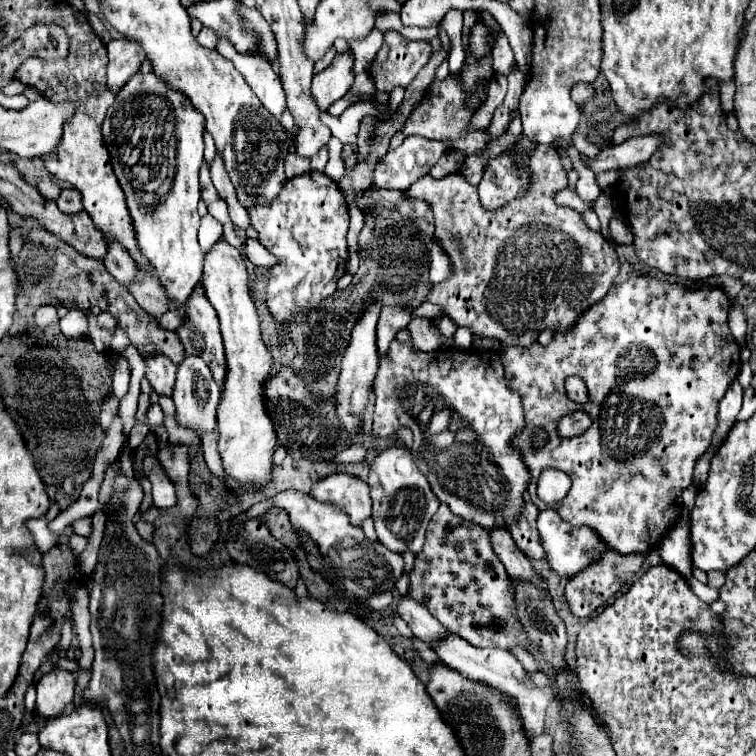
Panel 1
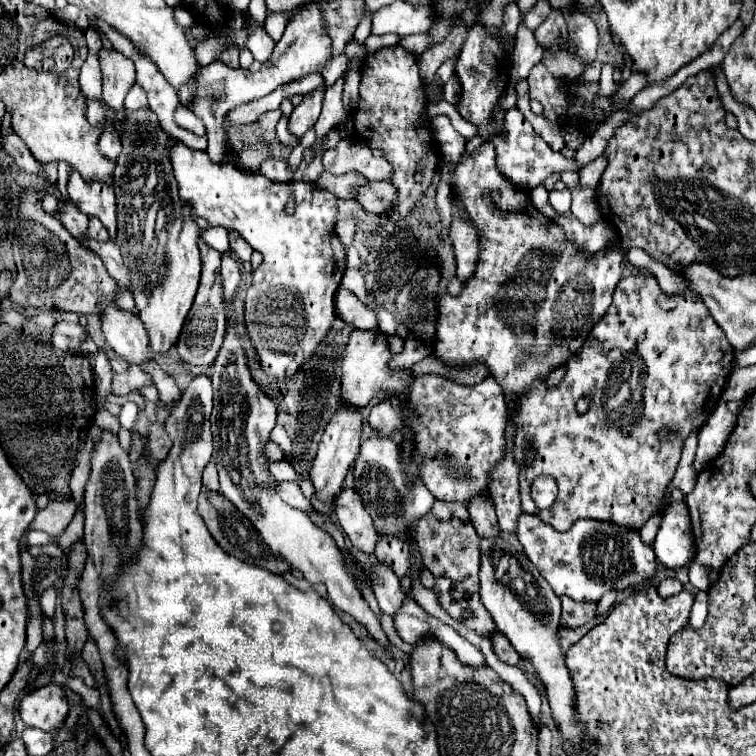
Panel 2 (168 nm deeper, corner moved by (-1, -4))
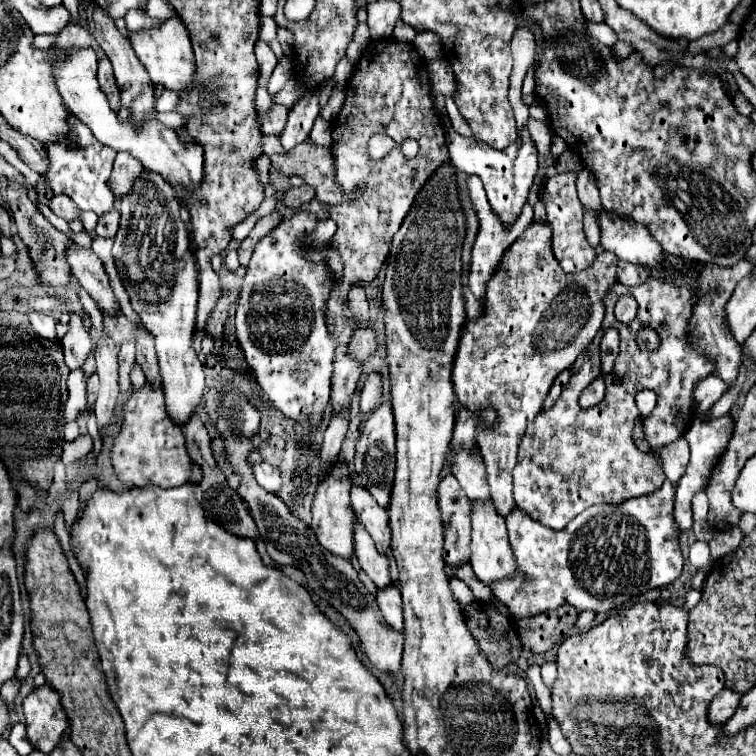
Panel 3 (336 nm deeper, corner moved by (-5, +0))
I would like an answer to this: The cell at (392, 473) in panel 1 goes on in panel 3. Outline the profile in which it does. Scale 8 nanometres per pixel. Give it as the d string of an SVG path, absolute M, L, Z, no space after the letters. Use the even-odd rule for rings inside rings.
M389 402L379 404L365 422L361 438L357 440L355 472L361 478L361 486L365 486L371 492L377 504L387 508L391 486L393 486L393 472L395 472L395 422L393 422L393 410Z

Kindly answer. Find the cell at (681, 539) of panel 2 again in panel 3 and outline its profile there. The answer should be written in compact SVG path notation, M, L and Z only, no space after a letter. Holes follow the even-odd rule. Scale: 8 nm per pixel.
M723 416L723 418L717 418L717 420L709 420L709 422L693 418L687 432L683 434L683 438L689 442L689 448L691 448L691 460L689 460L689 466L687 466L683 478L677 484L677 496L675 496L675 522L679 524L681 530L691 528L691 524L693 524L691 498L697 492L705 490L705 484L709 482L709 476L711 476L711 468L721 458L721 452L725 452L725 448L729 444L729 438L731 438L731 432L733 432L733 418Z

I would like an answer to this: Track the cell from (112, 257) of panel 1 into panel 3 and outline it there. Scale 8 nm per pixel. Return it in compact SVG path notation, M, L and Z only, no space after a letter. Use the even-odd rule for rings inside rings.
M71 116L69 140L45 144L45 152L49 158L49 170L41 176L47 180L47 186L53 194L67 194L81 210L93 210L97 216L115 208L115 198L107 186L107 180L111 176L117 152L113 152L113 148L109 148L107 144L101 144L93 136L93 132L89 132L87 124L81 124L75 116Z

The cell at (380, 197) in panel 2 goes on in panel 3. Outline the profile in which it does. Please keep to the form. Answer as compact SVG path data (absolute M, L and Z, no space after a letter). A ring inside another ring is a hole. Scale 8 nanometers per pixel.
M263 136L263 144L261 144L263 154L269 156L272 165L281 172L281 174L289 174L289 176L301 176L311 188L315 188L317 198L325 204L337 204L337 200L345 200L347 196L341 194L337 182L335 182L335 170L333 170L333 160L331 160L331 152L325 146L311 145L308 143L298 144L290 151L283 150L277 136Z

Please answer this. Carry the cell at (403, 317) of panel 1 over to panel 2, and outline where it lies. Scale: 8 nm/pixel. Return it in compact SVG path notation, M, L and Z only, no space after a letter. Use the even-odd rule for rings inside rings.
M357 330L351 334L347 350L343 354L343 376L341 376L341 400L345 404L351 404L355 408L367 408L379 394L387 394L387 396L395 396L401 390L405 390L411 384L411 370L401 368L401 370L393 370L389 366L391 362L391 350L389 350L389 334L385 332L373 332L373 330Z

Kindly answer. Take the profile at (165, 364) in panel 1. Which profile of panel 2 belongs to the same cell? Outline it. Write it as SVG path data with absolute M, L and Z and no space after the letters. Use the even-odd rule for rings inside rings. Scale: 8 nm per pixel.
M107 306L103 316L103 332L109 346L131 366L145 366L155 360L149 348L149 334L139 316L121 310L119 306Z

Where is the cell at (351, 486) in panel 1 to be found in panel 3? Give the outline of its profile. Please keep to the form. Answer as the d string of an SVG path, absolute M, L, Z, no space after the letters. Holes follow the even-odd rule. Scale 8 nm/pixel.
M351 486L351 506L357 512L357 520L367 528L367 532L375 540L379 554L385 554L391 544L387 510L381 508L363 486Z

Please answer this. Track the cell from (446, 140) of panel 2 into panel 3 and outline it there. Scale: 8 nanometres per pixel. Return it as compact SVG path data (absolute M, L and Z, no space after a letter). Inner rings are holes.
M469 176L469 194L471 194L471 200L475 204L477 218L479 218L479 234L477 234L477 240L475 240L475 246L473 246L473 258L471 258L469 290L473 292L473 296L479 302L483 302L483 298L485 298L485 284L489 282L489 276L493 276L493 272L497 270L497 264L501 262L501 256L503 256L505 248L509 248L509 244L513 244L513 240L517 240L523 234L523 230L533 222L533 208L529 204L525 204L521 216L511 226L511 230L505 230L501 220L489 208L489 202L487 202L487 196L485 196L485 190L483 190L483 184L481 184L479 176Z

